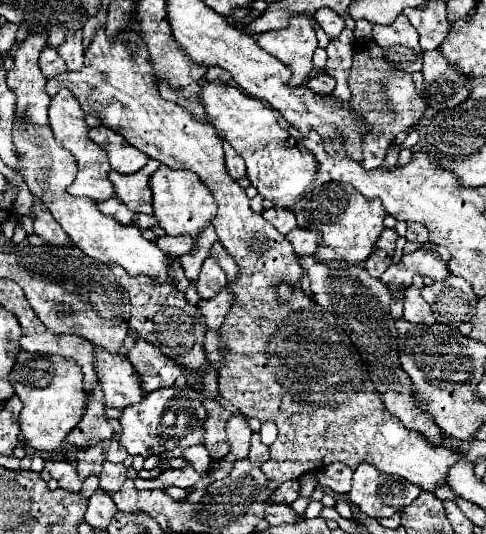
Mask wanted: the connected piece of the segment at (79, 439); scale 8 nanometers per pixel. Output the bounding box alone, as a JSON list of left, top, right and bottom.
[65,386,113,450]

